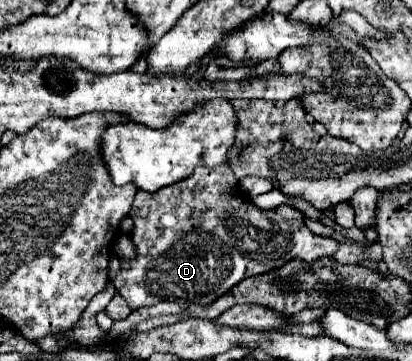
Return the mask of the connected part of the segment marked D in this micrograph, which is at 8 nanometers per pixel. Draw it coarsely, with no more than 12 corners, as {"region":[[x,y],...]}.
{"region":[[229,165],[137,191],[131,309],[209,305],[239,279],[333,255]]}

